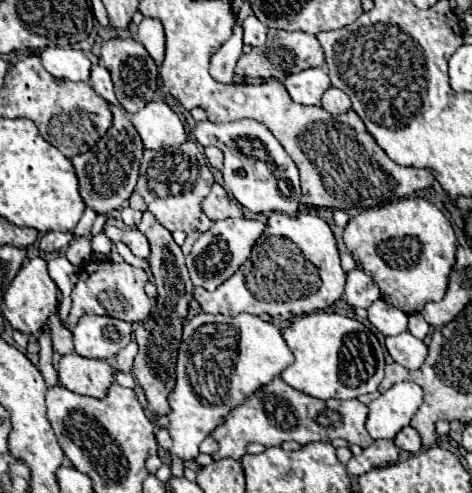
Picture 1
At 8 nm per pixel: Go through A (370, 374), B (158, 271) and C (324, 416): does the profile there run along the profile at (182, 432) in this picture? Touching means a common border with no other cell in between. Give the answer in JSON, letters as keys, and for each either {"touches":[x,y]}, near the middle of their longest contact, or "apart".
{"A":{"touches":[289,350]},"B":{"touches":[175,366]},"C":{"touches":[243,401]}}

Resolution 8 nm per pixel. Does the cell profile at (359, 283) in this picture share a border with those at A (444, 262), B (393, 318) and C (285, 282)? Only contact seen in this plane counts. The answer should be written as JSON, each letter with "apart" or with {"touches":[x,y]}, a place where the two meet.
{"A":{"touches":[373,280]},"B":{"touches":[372,302]},"C":{"touches":[344,285]}}

